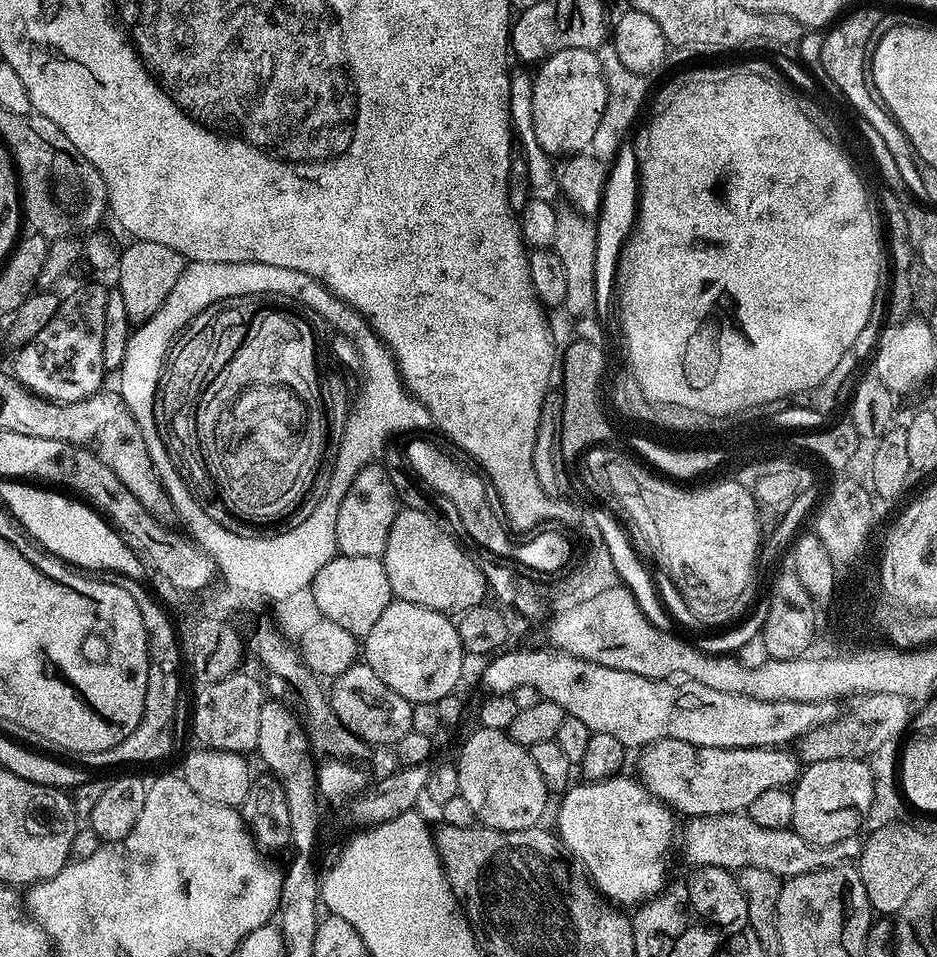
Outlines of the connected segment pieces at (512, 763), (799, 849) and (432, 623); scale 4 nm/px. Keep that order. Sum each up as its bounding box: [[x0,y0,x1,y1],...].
[[455,726,550,832],[682,812,862,878],[362,599,466,705]]

